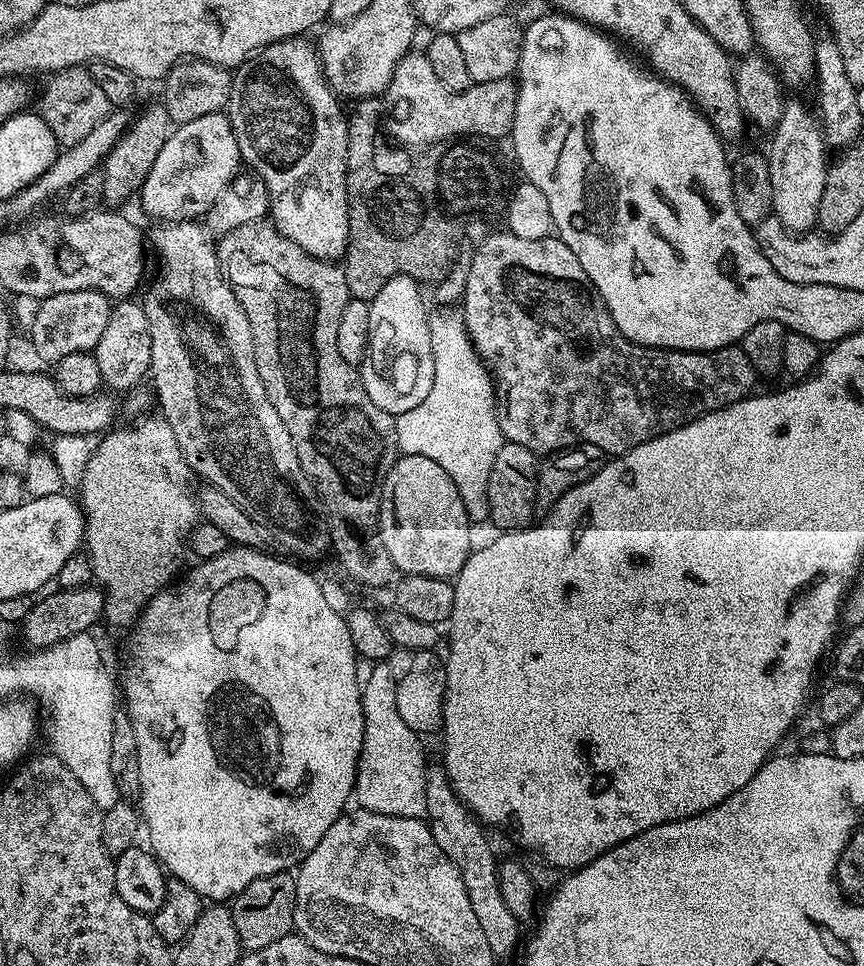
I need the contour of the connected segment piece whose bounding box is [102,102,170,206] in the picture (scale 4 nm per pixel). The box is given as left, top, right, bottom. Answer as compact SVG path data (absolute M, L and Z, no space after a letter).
M163 103L148 104L137 116L133 115L130 127L114 142L114 150L104 159L102 171L103 203L108 206L124 206L128 199L139 193L140 187L146 182L146 174L150 174L150 166L154 166L154 158L158 158L158 150L166 142L170 131L170 121Z

